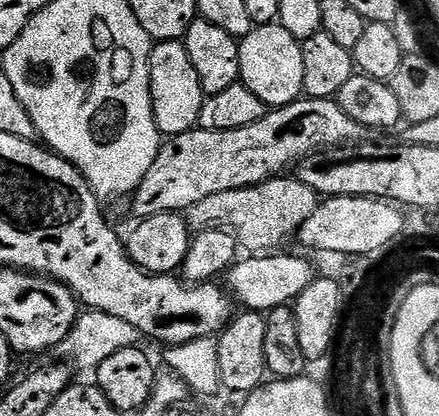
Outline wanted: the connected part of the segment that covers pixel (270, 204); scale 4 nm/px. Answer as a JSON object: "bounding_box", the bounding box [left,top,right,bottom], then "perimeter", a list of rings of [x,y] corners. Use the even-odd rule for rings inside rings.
{"bounding_box":[186,175,318,255],"perimeter":[[[281,175],[272,177],[269,181],[263,181],[257,185],[247,185],[234,191],[218,191],[218,195],[209,195],[207,199],[202,199],[194,208],[187,210],[186,220],[189,230],[193,234],[202,231],[222,231],[226,230],[236,237],[236,244],[241,250],[244,249],[248,255],[268,255],[279,250],[279,245],[284,245],[288,240],[295,238],[299,234],[300,228],[306,219],[314,215],[318,204],[318,195],[306,183],[302,183],[295,175]]]}

